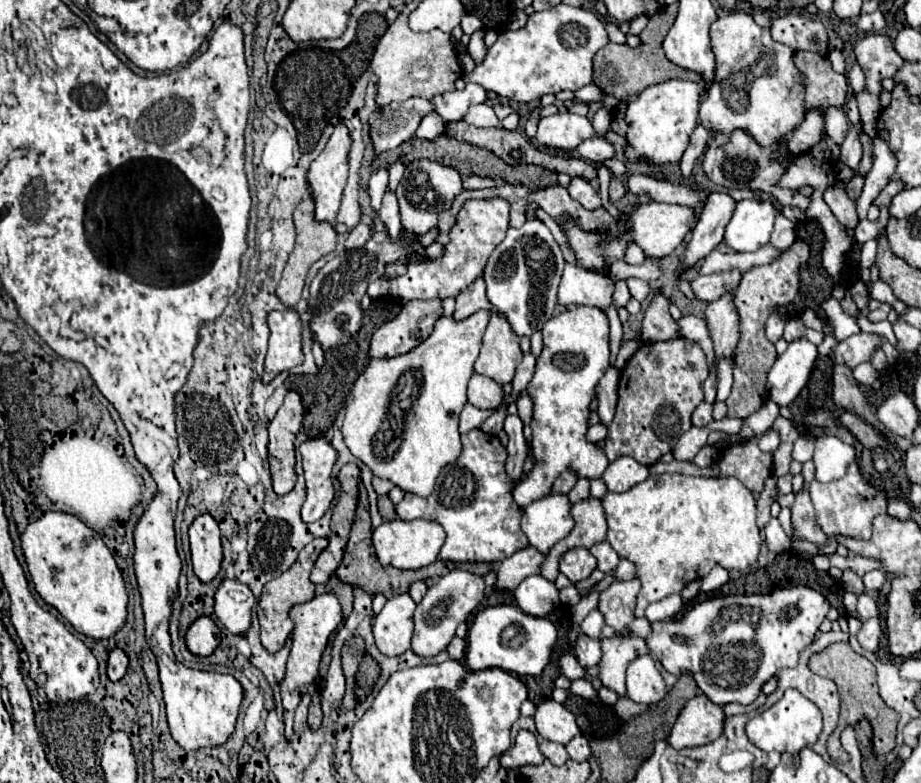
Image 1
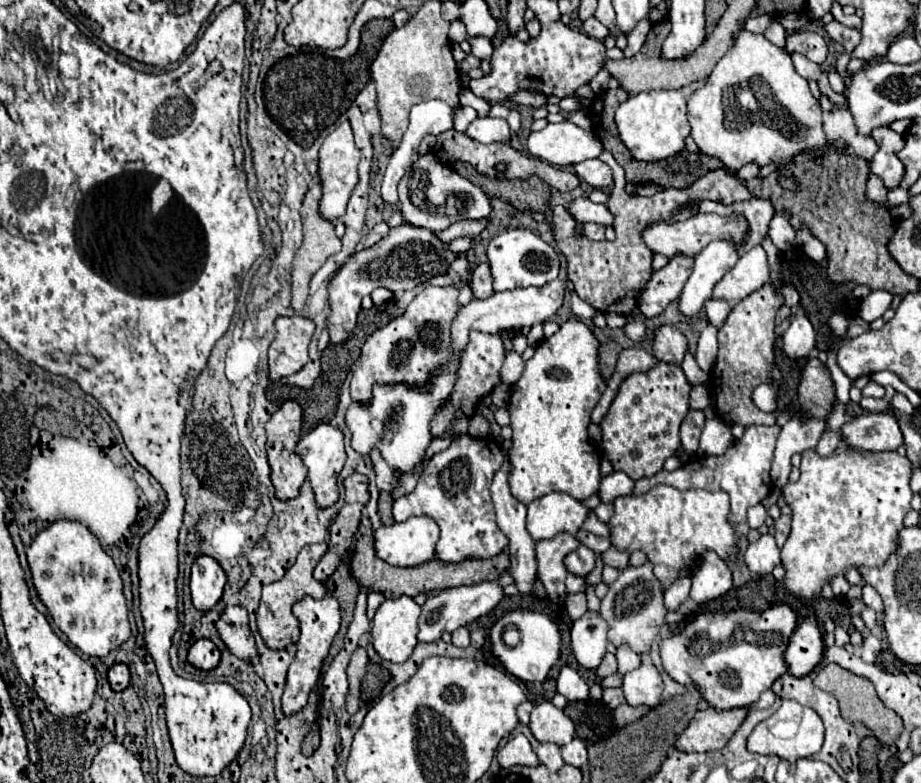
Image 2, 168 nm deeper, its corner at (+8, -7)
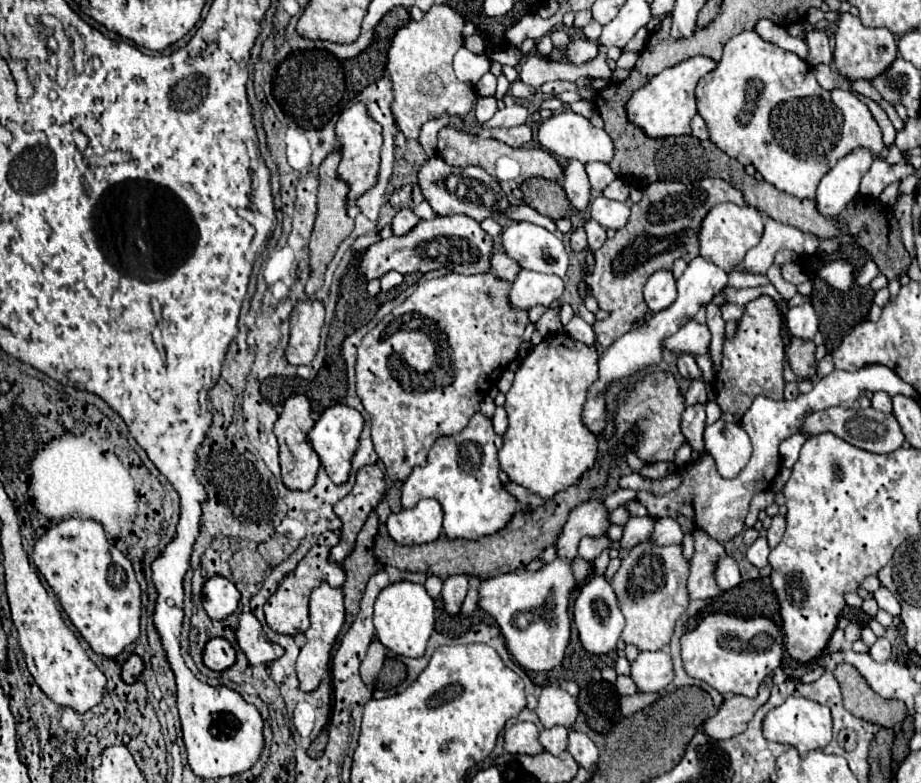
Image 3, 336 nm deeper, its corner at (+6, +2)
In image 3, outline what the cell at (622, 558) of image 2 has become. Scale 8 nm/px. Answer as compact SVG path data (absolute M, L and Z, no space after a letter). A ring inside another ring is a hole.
M633 517L627 521L623 527L623 537L621 537L621 549L631 551L635 545L647 541L649 533L653 531L653 517Z

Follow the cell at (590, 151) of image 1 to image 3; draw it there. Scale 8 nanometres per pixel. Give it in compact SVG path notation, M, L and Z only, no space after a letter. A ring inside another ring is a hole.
M599 161L585 163L585 171L589 175L589 181L591 181L591 189L593 191L603 191L617 177L607 163L599 163Z

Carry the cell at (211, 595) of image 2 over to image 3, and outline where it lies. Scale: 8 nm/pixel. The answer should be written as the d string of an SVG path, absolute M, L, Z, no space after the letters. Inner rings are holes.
M213 575L203 583L203 609L211 619L225 619L237 609L239 591L223 575Z

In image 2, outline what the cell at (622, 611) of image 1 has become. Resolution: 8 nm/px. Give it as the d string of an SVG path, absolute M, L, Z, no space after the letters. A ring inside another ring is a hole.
M645 562L643 566L627 566L619 572L619 578L609 586L607 596L601 600L599 608L601 616L609 624L609 642L613 646L627 644L631 646L637 654L649 654L651 644L655 636L659 634L661 626L665 624L667 608L663 604L663 586L653 574L651 562Z

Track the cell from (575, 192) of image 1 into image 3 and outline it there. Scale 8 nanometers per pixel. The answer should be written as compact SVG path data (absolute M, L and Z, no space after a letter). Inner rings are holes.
M603 195L591 201L591 217L601 223L605 229L621 229L629 219L629 205L611 201Z

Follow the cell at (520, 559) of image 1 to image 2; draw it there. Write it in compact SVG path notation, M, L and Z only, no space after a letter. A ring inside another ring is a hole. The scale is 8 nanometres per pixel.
M559 532L551 540L537 542L537 574L547 590L549 600L565 598L565 578L567 568L563 564L565 556L581 546L579 538L569 532Z

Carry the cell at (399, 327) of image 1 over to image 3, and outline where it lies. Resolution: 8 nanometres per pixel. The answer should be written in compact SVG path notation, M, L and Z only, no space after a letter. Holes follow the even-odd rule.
M447 273L443 277L437 277L437 279L421 283L413 291L413 295L405 299L405 303L401 303L399 307L395 307L361 341L359 351L357 351L357 367L355 367L357 369L357 395L361 399L365 411L371 415L371 437L373 437L375 453L385 463L387 475L393 481L405 481L409 477L409 473L413 471L413 467L425 465L427 453L429 453L429 449L431 449L431 445L433 445L435 439L439 439L443 435L455 435L461 429L465 429L467 423L469 423L469 419L479 411L479 405L485 399L485 393L491 391L497 385L497 381L503 375L503 371L507 369L507 365L517 357L519 343L521 343L522 335L530 321L528 311L513 311L513 309L509 309L507 293L509 293L509 283L507 281L497 281L491 273L483 273L483 275Z

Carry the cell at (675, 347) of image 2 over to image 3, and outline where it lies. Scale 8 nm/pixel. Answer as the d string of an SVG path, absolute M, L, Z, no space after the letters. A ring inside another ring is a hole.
M687 353L677 355L677 367L679 367L681 377L689 377L689 379L701 379L701 371L697 369L697 363L695 363L693 355L687 355Z

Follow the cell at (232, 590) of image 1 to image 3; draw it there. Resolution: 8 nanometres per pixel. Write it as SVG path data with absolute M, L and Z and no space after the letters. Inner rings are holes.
M243 611L235 629L235 637L237 643L241 647L241 651L247 655L249 663L253 665L267 665L269 661L281 657L283 649L275 643L271 643L265 633L261 623L257 621L257 617L251 611Z

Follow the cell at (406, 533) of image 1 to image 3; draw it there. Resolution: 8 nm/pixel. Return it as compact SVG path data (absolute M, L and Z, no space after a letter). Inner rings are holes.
M423 499L413 509L391 513L385 527L389 537L399 545L423 545L439 537L441 521L441 505L435 499Z

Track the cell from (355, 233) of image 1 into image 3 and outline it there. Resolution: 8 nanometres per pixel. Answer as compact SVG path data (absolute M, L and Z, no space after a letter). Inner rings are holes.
M401 209L401 211L391 219L393 235L405 235L409 229L413 229L413 225L417 225L417 221L419 221L419 217L415 217L411 209Z

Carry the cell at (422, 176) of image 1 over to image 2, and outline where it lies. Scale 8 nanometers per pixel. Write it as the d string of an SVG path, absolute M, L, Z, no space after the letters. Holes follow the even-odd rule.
M425 154L413 168L401 178L399 182L399 200L401 200L401 214L405 216L407 224L423 226L433 232L441 232L455 224L457 220L481 220L491 214L491 202L487 194L471 184L467 178L457 174L453 168L441 164L433 154Z

